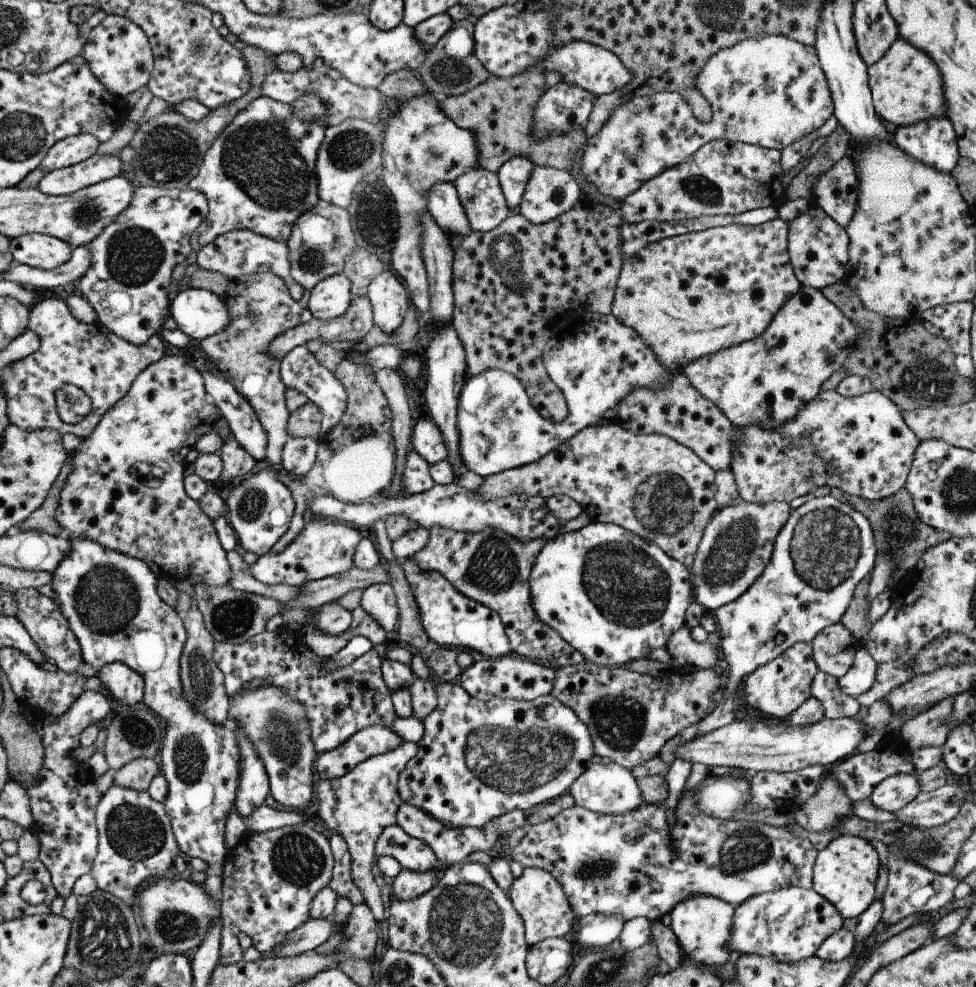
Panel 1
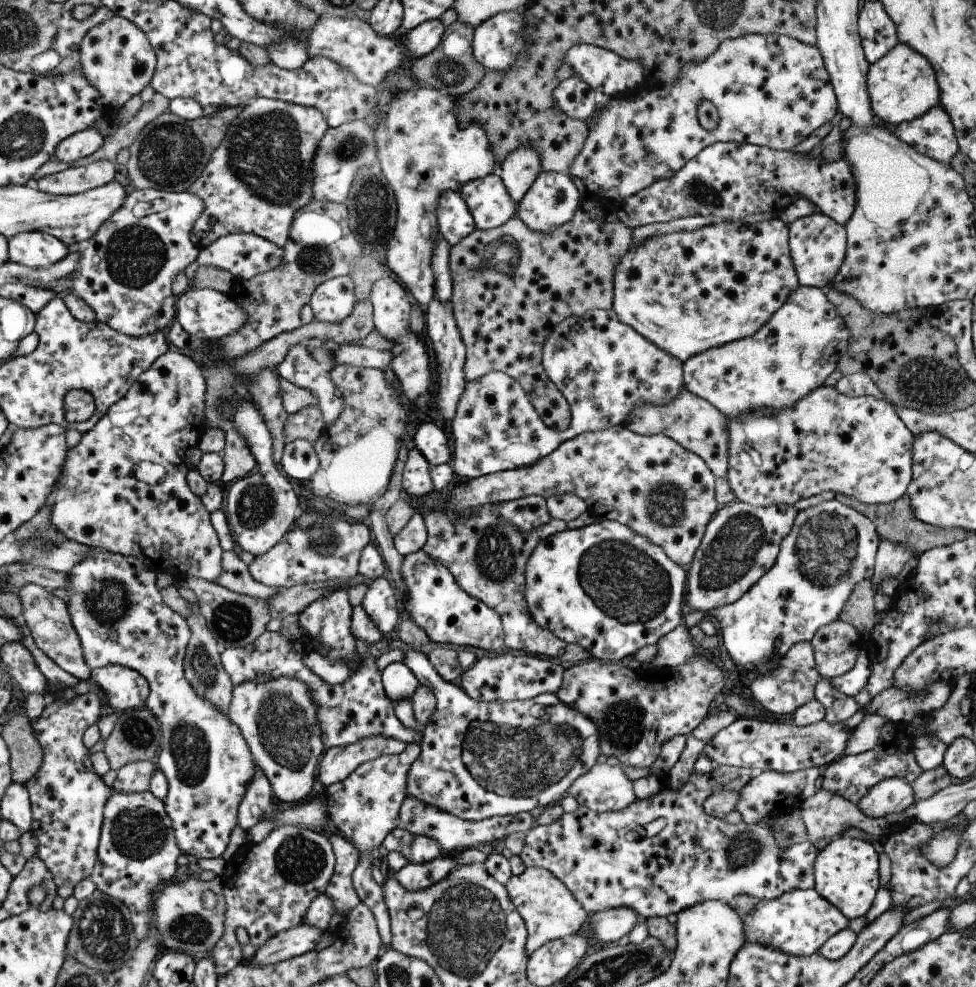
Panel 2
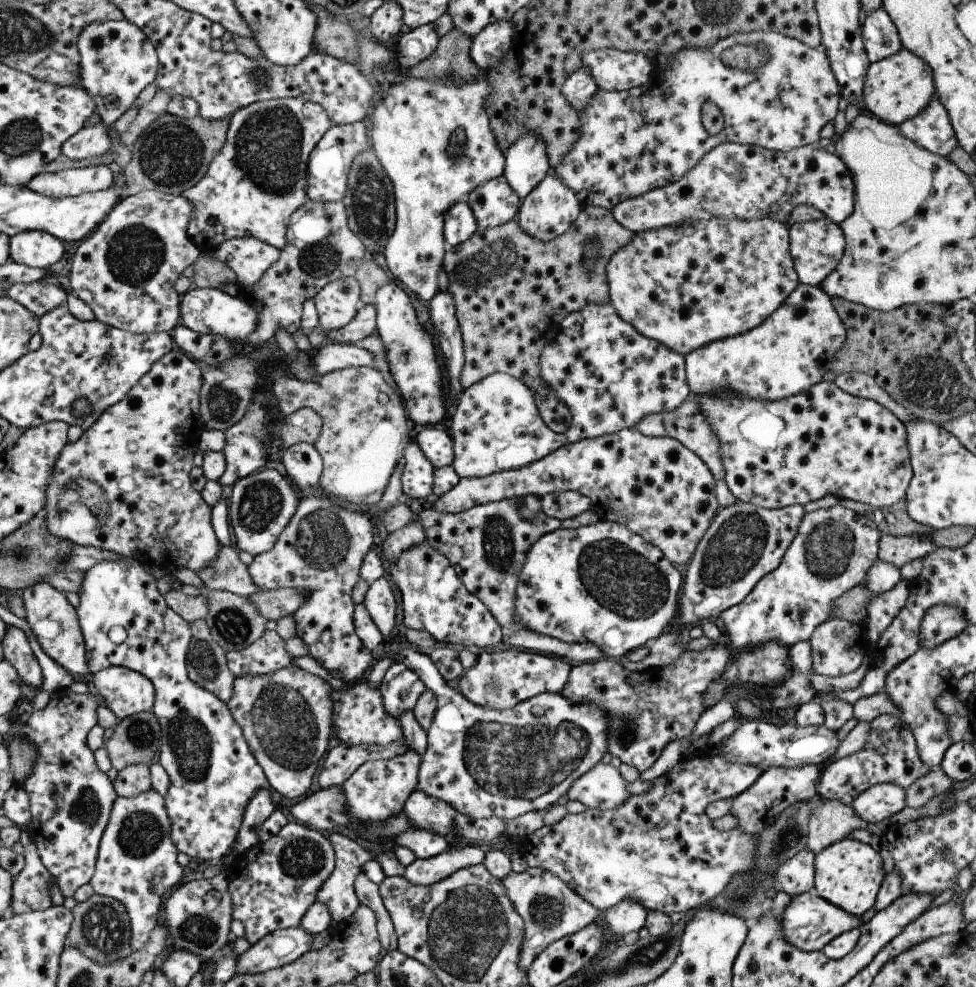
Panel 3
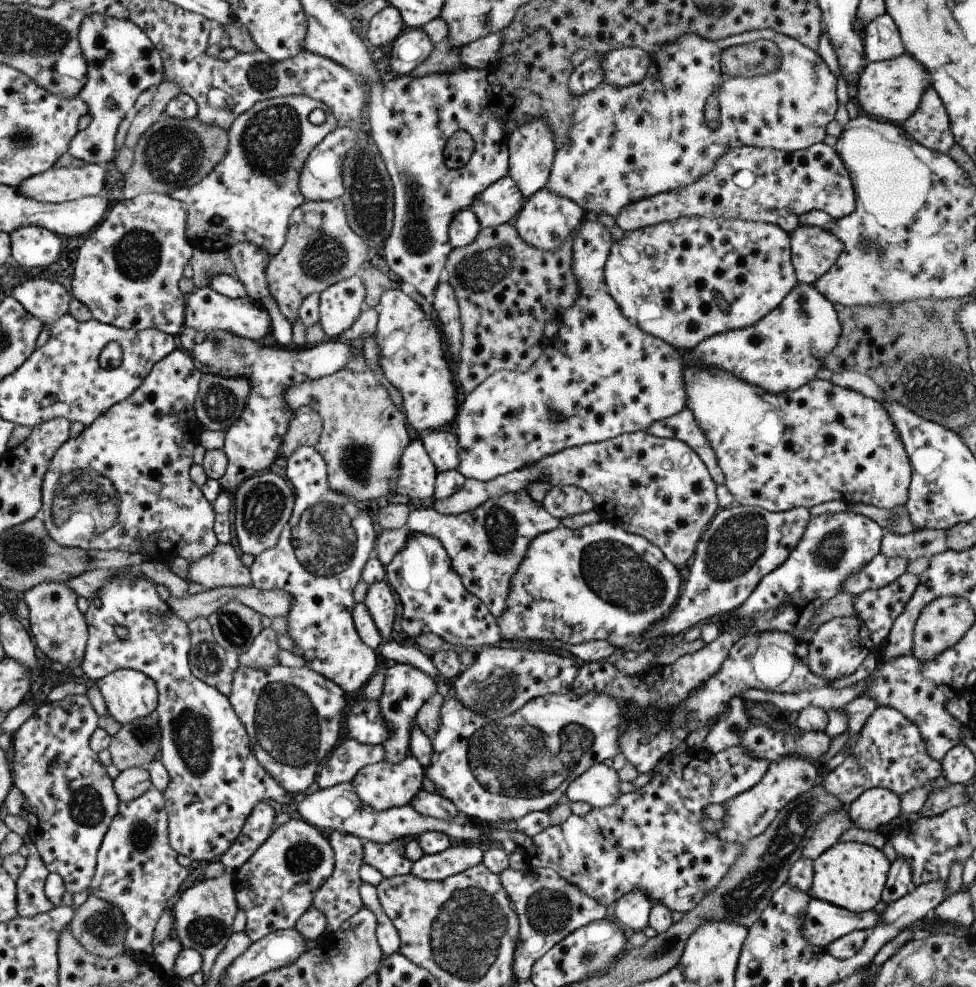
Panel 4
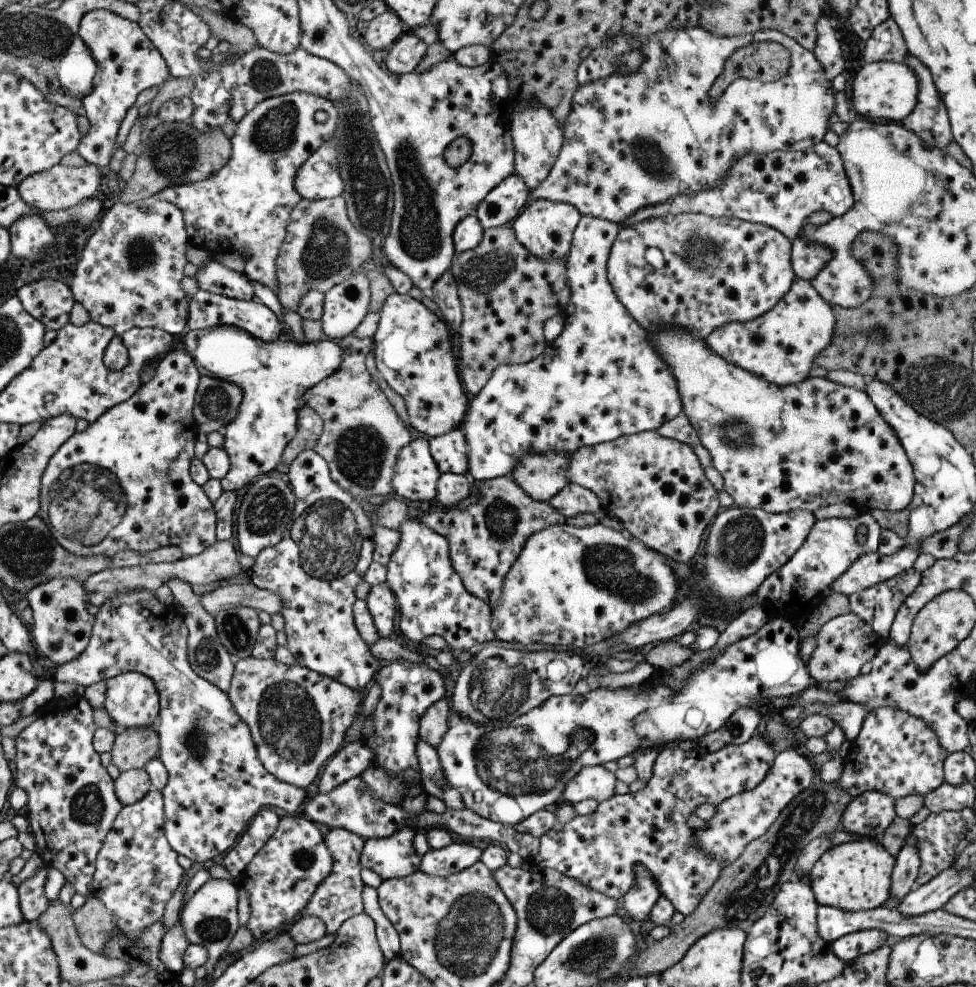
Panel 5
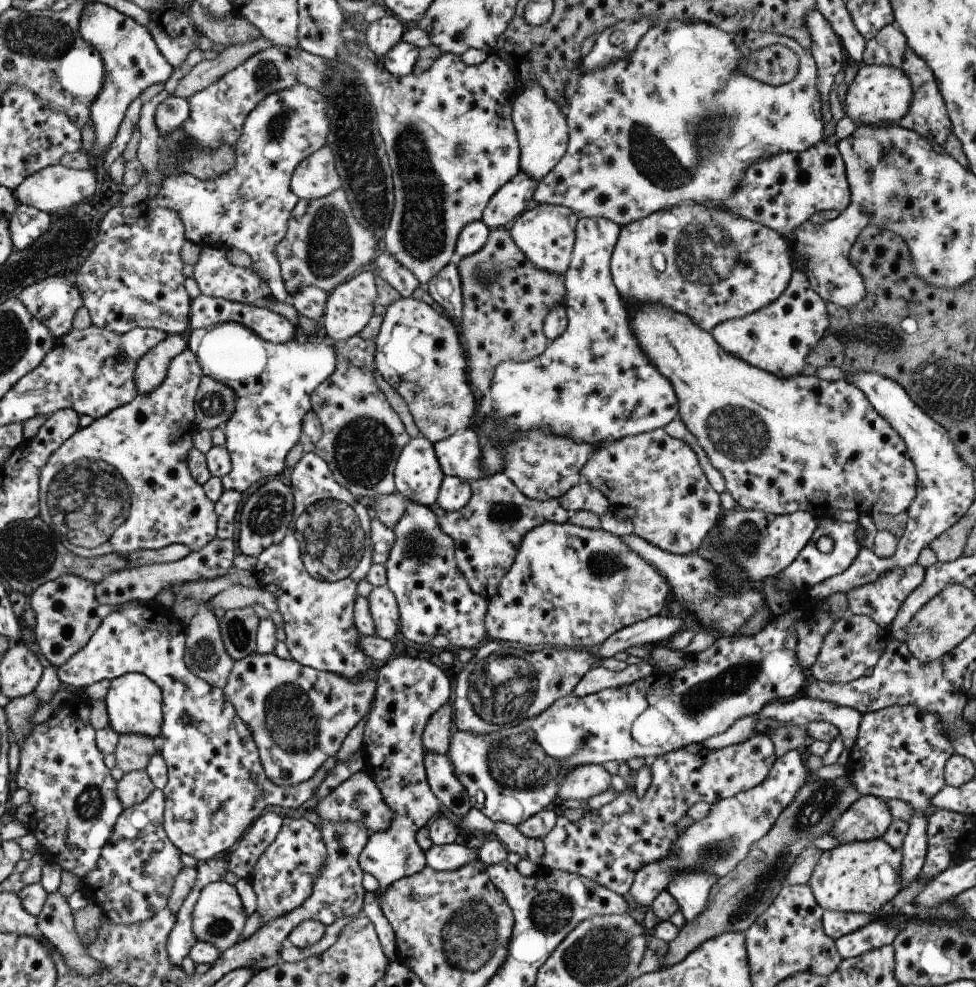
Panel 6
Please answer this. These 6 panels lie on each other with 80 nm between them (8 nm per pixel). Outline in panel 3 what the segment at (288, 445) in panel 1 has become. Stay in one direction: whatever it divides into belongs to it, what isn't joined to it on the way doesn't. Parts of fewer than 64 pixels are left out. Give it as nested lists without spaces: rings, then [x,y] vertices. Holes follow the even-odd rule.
[[[297,442],[285,448],[280,454],[281,463],[285,469],[285,478],[291,483],[298,495],[299,504],[287,526],[283,528],[275,544],[270,550],[253,557],[253,562],[247,566],[247,573],[257,587],[294,587],[307,592],[305,602],[294,612],[295,634],[301,638],[307,655],[313,658],[323,670],[333,670],[344,684],[357,682],[359,678],[366,678],[373,667],[373,654],[361,645],[354,636],[352,613],[354,610],[350,593],[358,582],[359,566],[363,556],[373,545],[373,526],[371,522],[359,512],[349,512],[329,500],[327,496],[319,494],[319,476],[322,462],[319,454],[312,445]]]

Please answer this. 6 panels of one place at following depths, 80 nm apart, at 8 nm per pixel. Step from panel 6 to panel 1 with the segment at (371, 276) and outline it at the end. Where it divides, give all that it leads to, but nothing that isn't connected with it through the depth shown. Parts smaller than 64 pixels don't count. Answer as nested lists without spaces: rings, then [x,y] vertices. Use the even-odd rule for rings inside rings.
[[[343,274],[331,275],[311,289],[306,307],[313,319],[329,320],[340,317],[351,299],[349,279]]]

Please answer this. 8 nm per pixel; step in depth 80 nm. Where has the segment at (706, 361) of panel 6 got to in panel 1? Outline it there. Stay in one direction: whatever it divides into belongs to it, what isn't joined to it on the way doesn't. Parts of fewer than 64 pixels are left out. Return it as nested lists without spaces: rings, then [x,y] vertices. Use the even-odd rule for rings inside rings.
[[[835,390],[819,391],[812,399],[809,399],[796,413],[793,418],[784,422],[780,427],[765,429],[759,425],[745,425],[737,428],[739,434],[738,439],[732,444],[731,462],[729,472],[733,477],[733,482],[736,486],[736,491],[742,501],[764,505],[773,501],[788,503],[794,498],[800,497],[805,493],[811,493],[819,487],[828,486],[829,488],[838,488],[849,496],[859,497],[866,501],[880,501],[881,499],[891,497],[901,487],[904,486],[912,461],[912,454],[915,447],[918,445],[918,438],[905,426],[904,420],[901,418],[901,413],[898,406],[895,406],[889,398],[879,391],[871,390],[868,393],[856,397],[844,397],[837,394]]]

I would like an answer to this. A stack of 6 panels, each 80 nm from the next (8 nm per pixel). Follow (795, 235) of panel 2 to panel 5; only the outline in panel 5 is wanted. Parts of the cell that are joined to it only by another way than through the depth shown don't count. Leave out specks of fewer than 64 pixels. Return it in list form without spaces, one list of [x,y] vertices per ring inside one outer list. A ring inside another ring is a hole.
[[[801,236],[790,241],[790,263],[794,276],[811,280],[830,259],[832,253],[824,246],[815,245]]]

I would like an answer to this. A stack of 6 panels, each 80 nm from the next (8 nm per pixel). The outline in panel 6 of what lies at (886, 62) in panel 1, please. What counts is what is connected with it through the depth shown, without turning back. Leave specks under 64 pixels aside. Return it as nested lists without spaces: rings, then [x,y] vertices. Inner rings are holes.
[[[860,63],[858,71],[846,89],[841,106],[845,116],[855,124],[893,125],[905,116],[911,99],[912,86],[901,69]]]

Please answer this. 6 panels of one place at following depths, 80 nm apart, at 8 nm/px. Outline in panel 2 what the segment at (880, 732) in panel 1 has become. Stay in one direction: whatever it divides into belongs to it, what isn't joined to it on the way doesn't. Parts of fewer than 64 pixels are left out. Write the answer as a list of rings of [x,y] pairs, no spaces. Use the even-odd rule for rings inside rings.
[[[865,714],[859,724],[851,730],[849,738],[845,740],[842,755],[856,755],[875,746],[879,731],[889,721],[878,714]]]

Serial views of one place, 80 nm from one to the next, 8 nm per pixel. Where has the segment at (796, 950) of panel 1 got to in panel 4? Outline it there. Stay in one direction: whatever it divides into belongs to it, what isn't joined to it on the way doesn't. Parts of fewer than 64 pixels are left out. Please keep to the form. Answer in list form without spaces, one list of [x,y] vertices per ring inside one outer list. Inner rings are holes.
[[[811,897],[801,914],[799,936],[809,947],[824,949],[845,934],[873,928],[877,920],[879,915],[873,910],[857,914]]]

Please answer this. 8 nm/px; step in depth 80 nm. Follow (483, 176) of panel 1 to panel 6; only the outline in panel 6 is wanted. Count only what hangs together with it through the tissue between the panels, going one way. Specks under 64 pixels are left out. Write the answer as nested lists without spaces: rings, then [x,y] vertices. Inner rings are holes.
[[[521,170],[487,201],[480,221],[491,229],[507,227],[527,208],[538,182]]]

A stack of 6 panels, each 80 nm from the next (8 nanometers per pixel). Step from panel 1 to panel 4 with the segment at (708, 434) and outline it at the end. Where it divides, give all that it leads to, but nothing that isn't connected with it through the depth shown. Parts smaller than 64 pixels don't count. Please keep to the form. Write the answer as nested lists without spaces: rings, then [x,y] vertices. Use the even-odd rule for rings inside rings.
[[[683,408],[677,414],[653,422],[645,431],[649,431],[654,437],[674,438],[684,442],[703,462],[713,483],[716,486],[724,484],[723,472],[717,466],[716,452],[713,452],[711,445],[707,442],[703,431],[697,426],[688,408]]]

